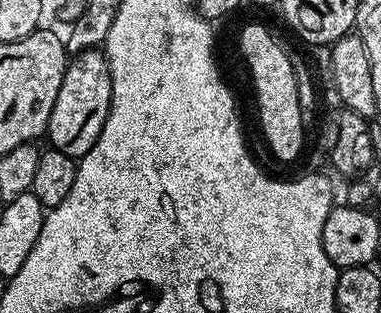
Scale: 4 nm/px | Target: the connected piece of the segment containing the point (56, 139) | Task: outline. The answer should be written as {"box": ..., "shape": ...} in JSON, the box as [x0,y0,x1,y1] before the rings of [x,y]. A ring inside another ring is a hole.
{"box":[46,50,111,160],"shape":[[[103,50],[84,51],[75,56],[62,77],[62,89],[58,89],[58,101],[54,101],[54,109],[50,113],[46,128],[46,139],[52,142],[49,144],[71,159],[80,160],[92,148],[94,141],[98,141],[102,125],[106,125],[111,96],[110,65]]]}

